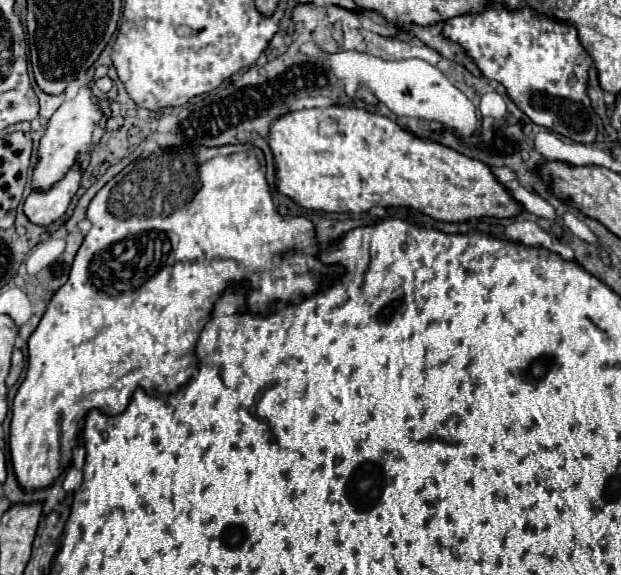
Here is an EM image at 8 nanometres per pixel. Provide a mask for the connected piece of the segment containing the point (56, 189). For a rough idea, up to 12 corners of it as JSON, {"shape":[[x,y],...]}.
{"shape":[[72,167],[50,191],[30,193],[24,215],[48,227],[66,213],[80,185]]}

